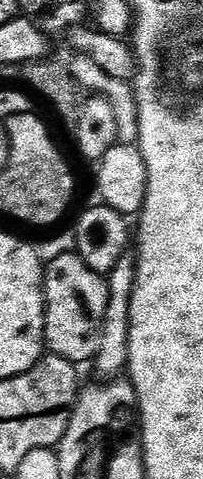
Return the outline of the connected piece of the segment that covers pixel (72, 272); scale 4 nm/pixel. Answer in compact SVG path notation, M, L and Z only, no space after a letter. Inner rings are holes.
M76 251L61 252L50 264L46 263L41 281L41 298L45 301L41 327L44 347L52 355L61 356L78 366L84 365L84 360L92 361L95 356L93 331L98 331L108 295L106 277L87 267Z

